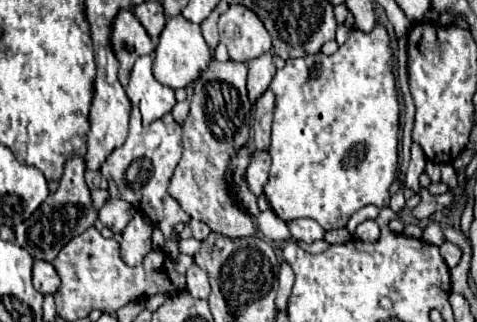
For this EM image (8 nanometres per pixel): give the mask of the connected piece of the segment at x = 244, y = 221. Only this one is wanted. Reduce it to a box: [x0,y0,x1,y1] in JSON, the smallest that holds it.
[169,59,255,237]

